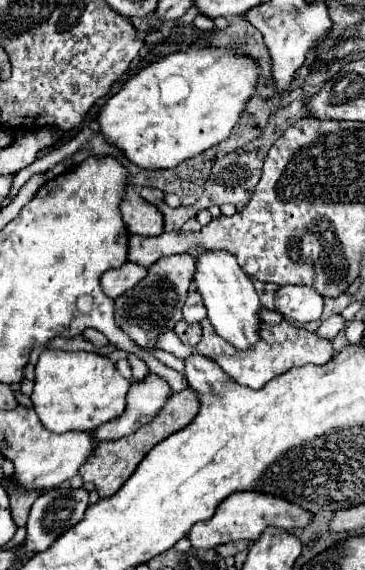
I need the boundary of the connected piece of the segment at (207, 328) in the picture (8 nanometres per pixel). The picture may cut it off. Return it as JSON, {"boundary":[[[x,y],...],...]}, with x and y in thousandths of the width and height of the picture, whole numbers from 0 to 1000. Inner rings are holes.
{"boundary":[[[553,560],[553,595],[542,605],[521,609],[504,605],[477,581],[455,581],[438,588],[433,595],[433,609],[449,616],[477,619],[482,626],[493,623],[553,623],[581,630],[586,637],[603,637],[608,651],[641,665],[652,675],[674,675],[685,682],[718,682],[740,665],[773,658],[778,651],[795,651],[805,644],[827,644],[844,637],[860,640],[893,640],[910,626],[915,626],[915,612],[910,612],[910,598],[877,591],[866,581],[838,581],[833,574],[816,574],[795,563],[773,563],[762,570],[734,570],[718,567],[718,581],[712,581],[718,595],[707,595],[707,602],[696,602],[696,609],[679,609],[674,616],[641,616],[641,609],[630,609],[630,602],[619,602],[575,570],[570,560]]]}

